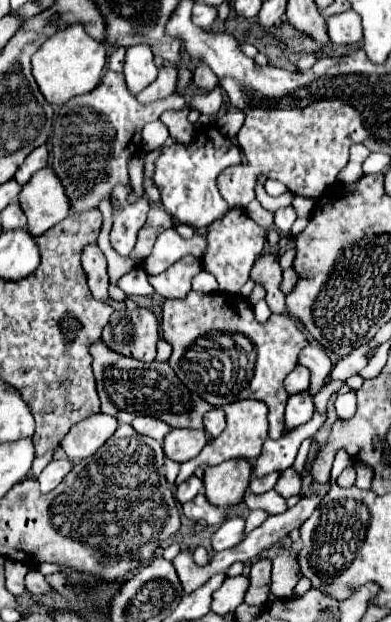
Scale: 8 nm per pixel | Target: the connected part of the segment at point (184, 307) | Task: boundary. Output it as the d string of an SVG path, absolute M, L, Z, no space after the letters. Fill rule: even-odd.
M189 291L185 299L169 299L163 305L163 339L173 347L169 357L169 365L177 373L177 377L201 399L207 399L213 407L223 407L231 401L239 399L259 399L269 407L269 437L281 439L285 435L285 403L289 393L283 387L285 375L297 365L299 351L307 345L305 333L297 327L297 323L287 315L271 315L265 325L257 323L253 317L253 307L239 295L223 295L223 293L197 293ZM231 361L239 365L239 369L231 369Z

